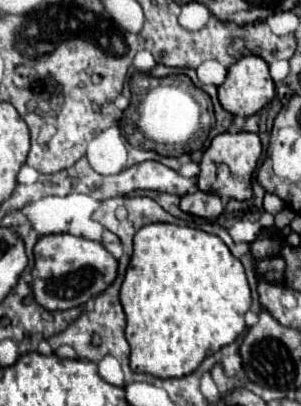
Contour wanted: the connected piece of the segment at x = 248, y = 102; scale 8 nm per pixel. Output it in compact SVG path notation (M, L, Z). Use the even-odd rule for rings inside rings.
M247 55L235 61L225 83L219 87L219 101L231 115L249 117L265 107L275 97L275 83L267 63L257 55Z

